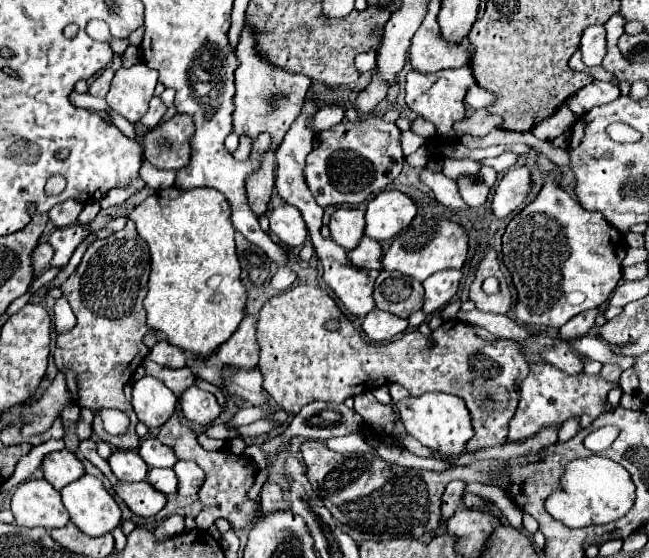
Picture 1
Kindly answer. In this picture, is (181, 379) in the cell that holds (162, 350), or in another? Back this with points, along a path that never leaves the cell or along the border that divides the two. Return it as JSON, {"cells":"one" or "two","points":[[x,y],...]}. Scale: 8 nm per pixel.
{"cells":"two","points":[[146,358],[149,358],[154,363],[158,363],[159,365],[170,367],[173,369],[180,369],[186,366]]}

